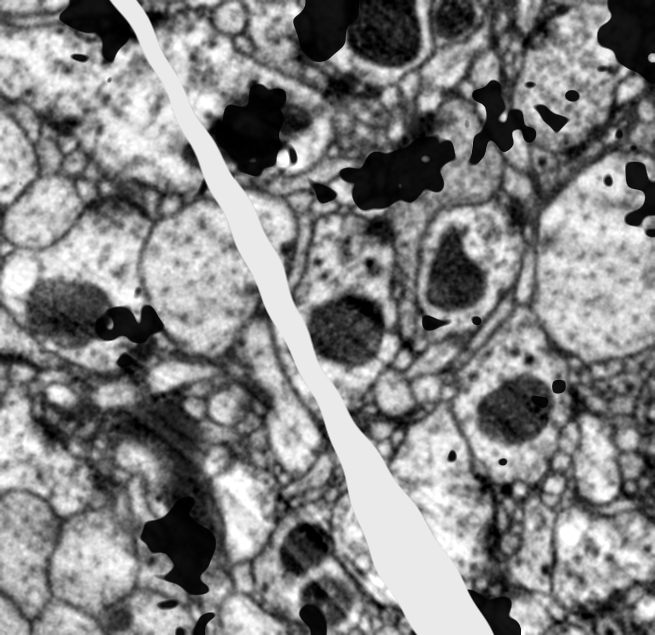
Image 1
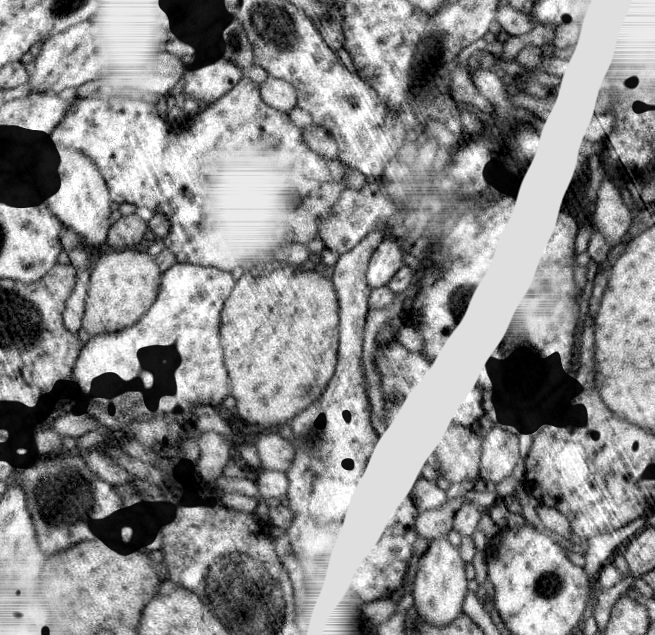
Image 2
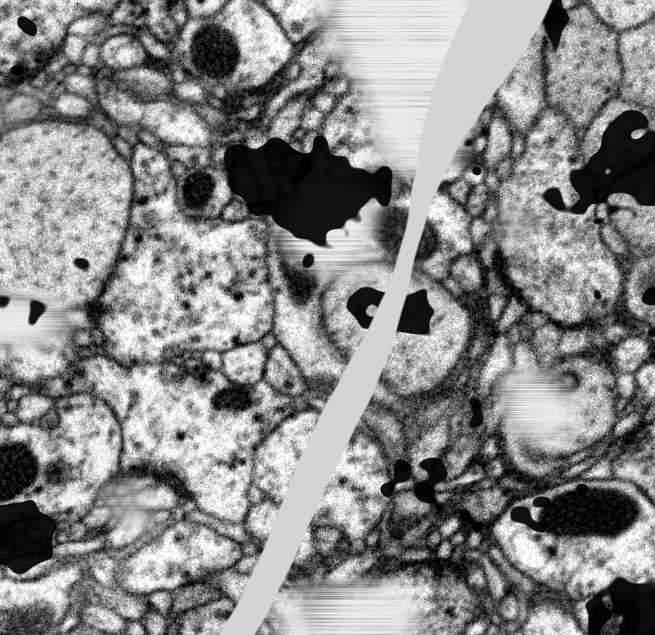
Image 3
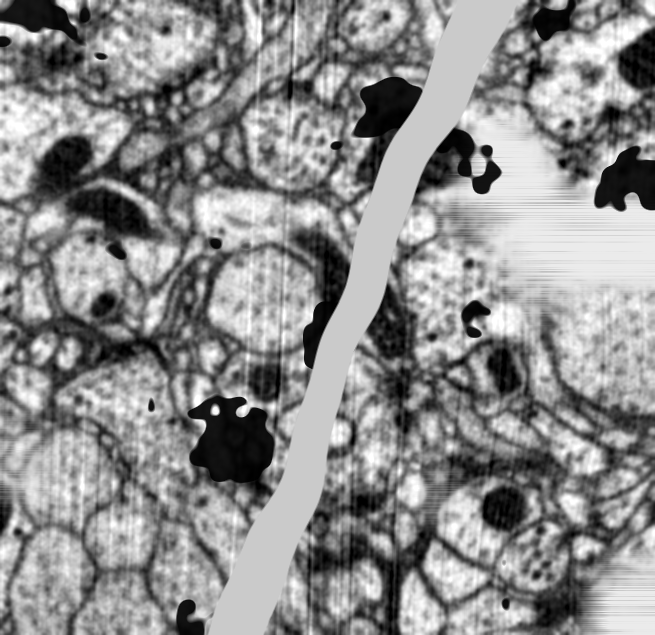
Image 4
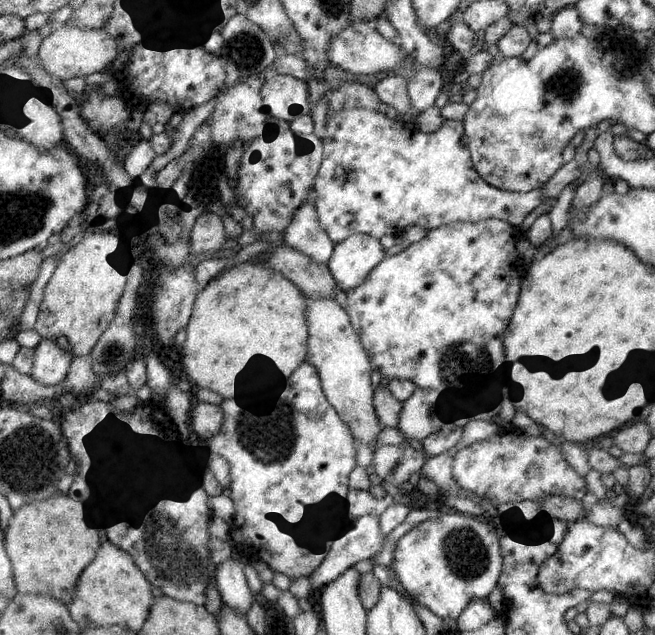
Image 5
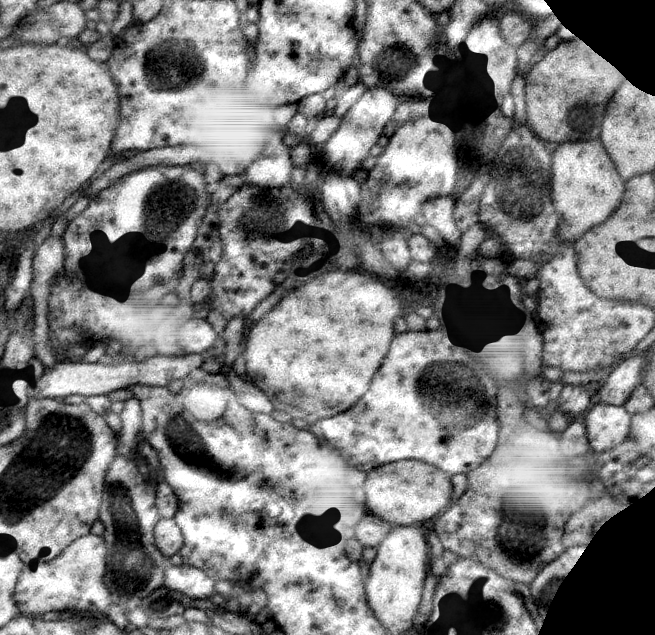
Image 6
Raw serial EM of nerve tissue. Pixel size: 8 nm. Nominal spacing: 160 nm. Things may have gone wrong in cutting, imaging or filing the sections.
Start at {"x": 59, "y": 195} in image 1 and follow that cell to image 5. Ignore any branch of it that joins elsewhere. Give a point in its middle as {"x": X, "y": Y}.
{"x": 85, "y": 294}

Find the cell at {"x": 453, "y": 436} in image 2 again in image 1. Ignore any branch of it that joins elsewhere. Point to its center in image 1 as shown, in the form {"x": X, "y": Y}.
{"x": 391, "y": 389}

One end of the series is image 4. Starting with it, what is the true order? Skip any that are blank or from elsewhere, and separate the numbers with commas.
4, 3, 5, 2, 6, 1

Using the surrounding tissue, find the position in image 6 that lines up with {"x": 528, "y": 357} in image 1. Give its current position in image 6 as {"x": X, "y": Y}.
{"x": 136, "y": 98}

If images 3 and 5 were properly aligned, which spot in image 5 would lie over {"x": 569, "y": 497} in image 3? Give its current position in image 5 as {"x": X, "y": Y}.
{"x": 47, "y": 224}

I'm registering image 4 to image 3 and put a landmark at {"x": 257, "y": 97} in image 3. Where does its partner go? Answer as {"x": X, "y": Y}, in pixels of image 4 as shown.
{"x": 457, "y": 481}

